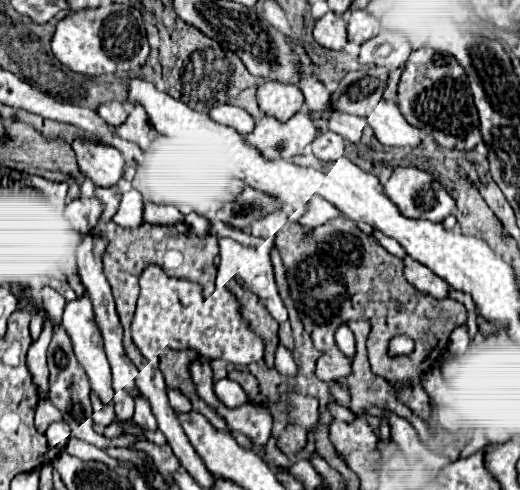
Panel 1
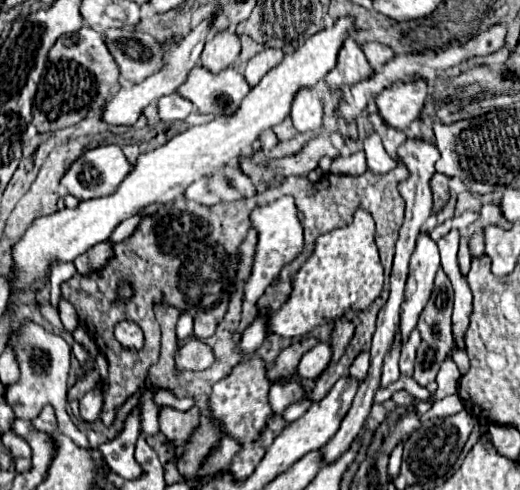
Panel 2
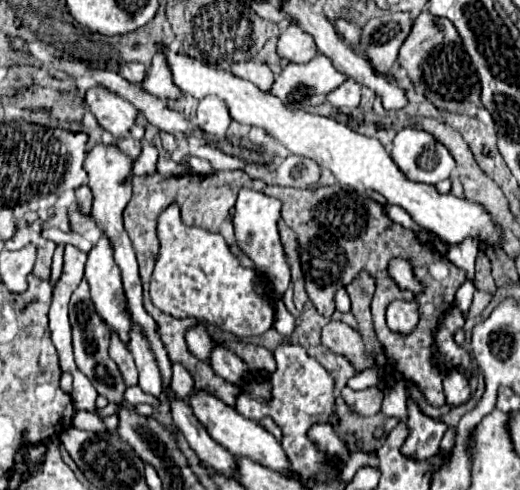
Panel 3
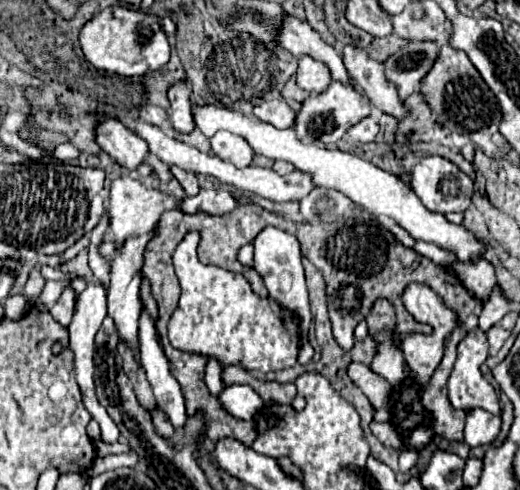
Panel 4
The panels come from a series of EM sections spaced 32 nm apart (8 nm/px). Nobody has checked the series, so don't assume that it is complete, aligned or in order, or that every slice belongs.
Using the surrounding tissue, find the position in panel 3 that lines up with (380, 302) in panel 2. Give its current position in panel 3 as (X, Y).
(155, 313)

